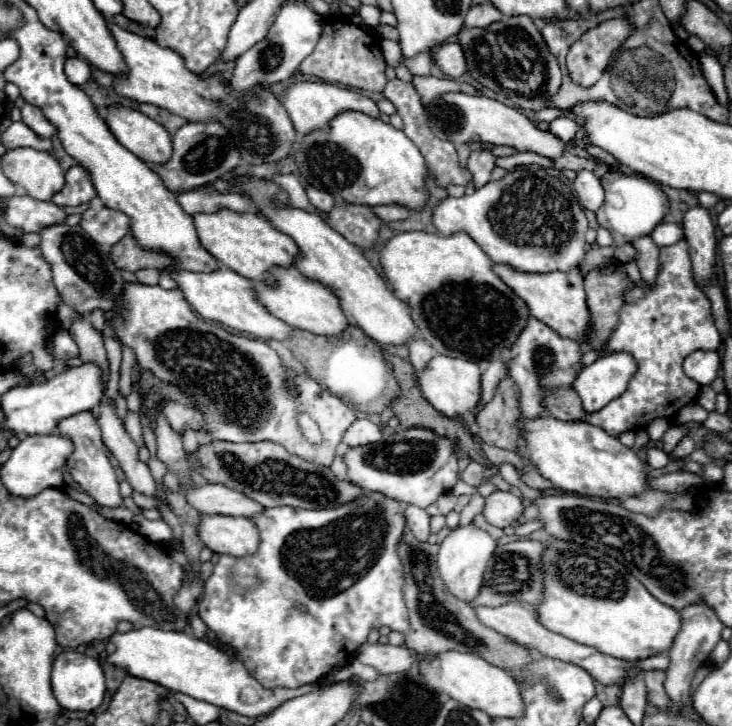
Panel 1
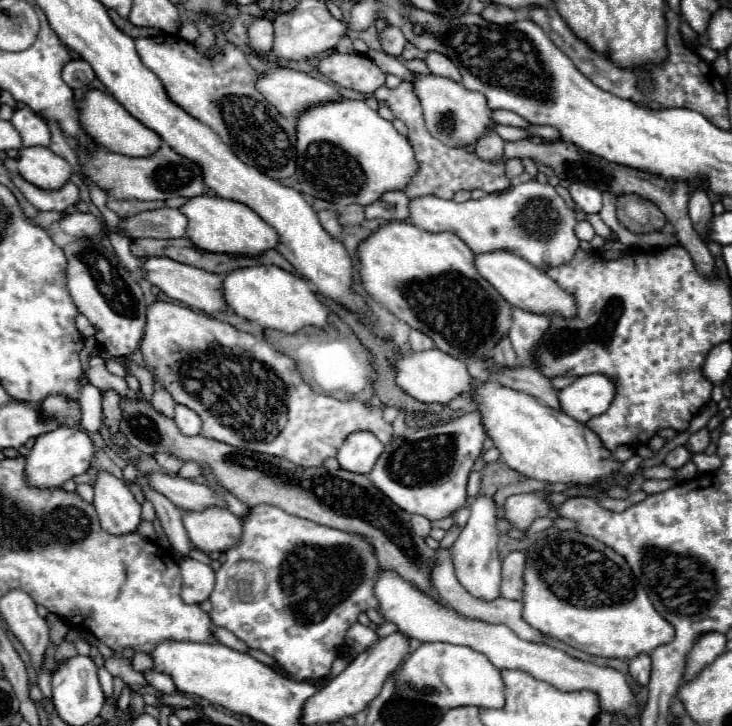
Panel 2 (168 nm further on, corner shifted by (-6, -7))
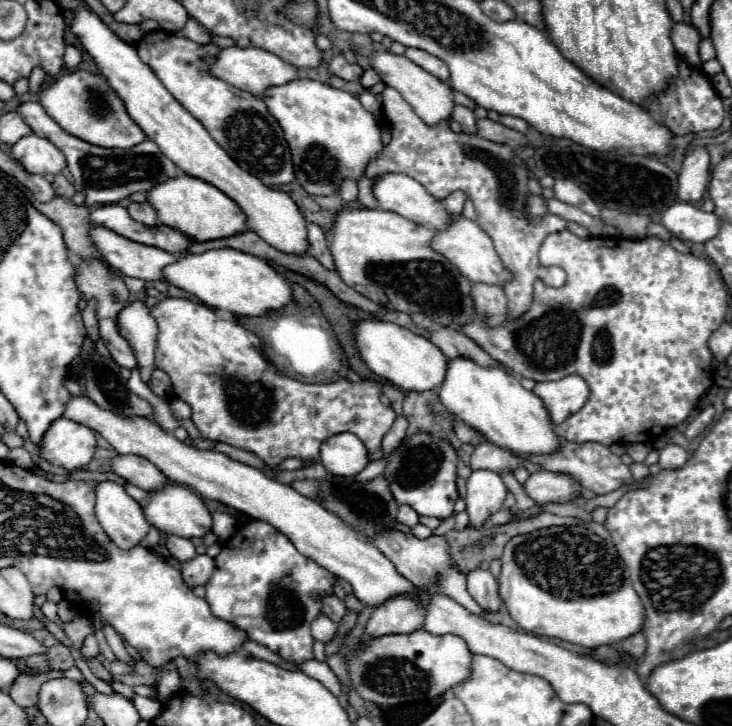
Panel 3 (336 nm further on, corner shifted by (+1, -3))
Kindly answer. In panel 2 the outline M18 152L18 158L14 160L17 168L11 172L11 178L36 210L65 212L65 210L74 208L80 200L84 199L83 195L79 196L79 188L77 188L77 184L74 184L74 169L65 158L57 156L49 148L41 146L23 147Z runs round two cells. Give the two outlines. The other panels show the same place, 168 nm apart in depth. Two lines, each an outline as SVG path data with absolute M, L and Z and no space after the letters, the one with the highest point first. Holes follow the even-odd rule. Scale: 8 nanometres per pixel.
M23 147L18 152L18 158L14 160L14 164L17 163L14 172L41 190L59 190L75 176L74 169L67 160L49 148Z
M11 172L11 178L23 196L33 204L38 211L57 211L65 212L75 207L80 200L84 199L83 195L79 196L79 188L74 184L75 180L70 180L59 190L41 190L33 186L25 179L21 178L19 173Z

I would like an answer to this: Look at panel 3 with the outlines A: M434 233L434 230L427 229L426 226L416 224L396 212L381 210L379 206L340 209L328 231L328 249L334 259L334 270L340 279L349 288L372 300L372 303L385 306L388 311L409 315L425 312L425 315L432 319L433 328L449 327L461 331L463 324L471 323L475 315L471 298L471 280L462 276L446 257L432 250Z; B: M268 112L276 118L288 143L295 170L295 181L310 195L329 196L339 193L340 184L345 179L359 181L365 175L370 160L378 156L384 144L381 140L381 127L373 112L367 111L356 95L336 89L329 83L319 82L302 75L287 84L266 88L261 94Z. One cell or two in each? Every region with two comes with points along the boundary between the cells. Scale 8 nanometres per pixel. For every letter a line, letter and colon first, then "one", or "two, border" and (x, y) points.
A: one
B: one

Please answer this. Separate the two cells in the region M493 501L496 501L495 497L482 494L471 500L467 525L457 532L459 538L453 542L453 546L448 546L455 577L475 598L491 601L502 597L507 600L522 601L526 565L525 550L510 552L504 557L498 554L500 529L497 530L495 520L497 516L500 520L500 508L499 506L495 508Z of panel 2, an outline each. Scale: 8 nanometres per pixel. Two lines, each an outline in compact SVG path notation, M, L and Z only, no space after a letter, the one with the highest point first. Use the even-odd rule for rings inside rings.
M482 494L471 500L467 525L457 532L459 538L453 542L453 546L448 546L457 581L475 598L488 601L500 598L502 579L502 557L498 554L500 529L497 530L497 526L495 526L497 516L500 520L500 508L499 506L495 508L493 501L496 501L495 497Z
M525 550L510 552L508 555L502 557L500 597L507 600L522 601L525 565Z

